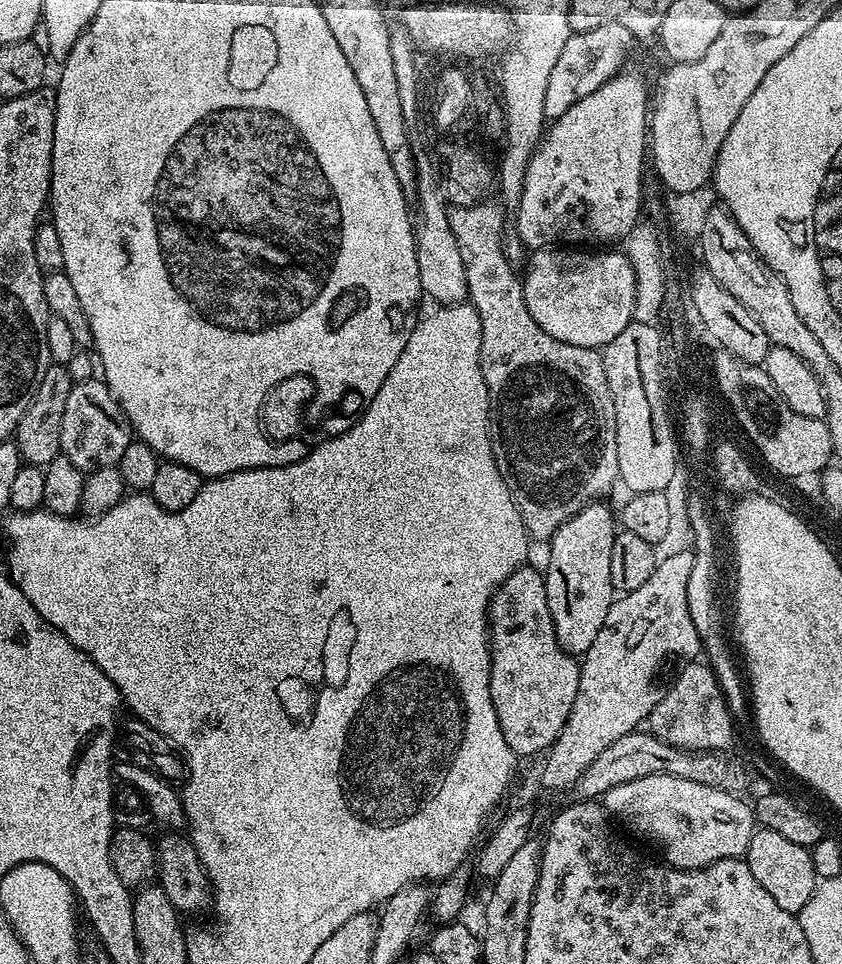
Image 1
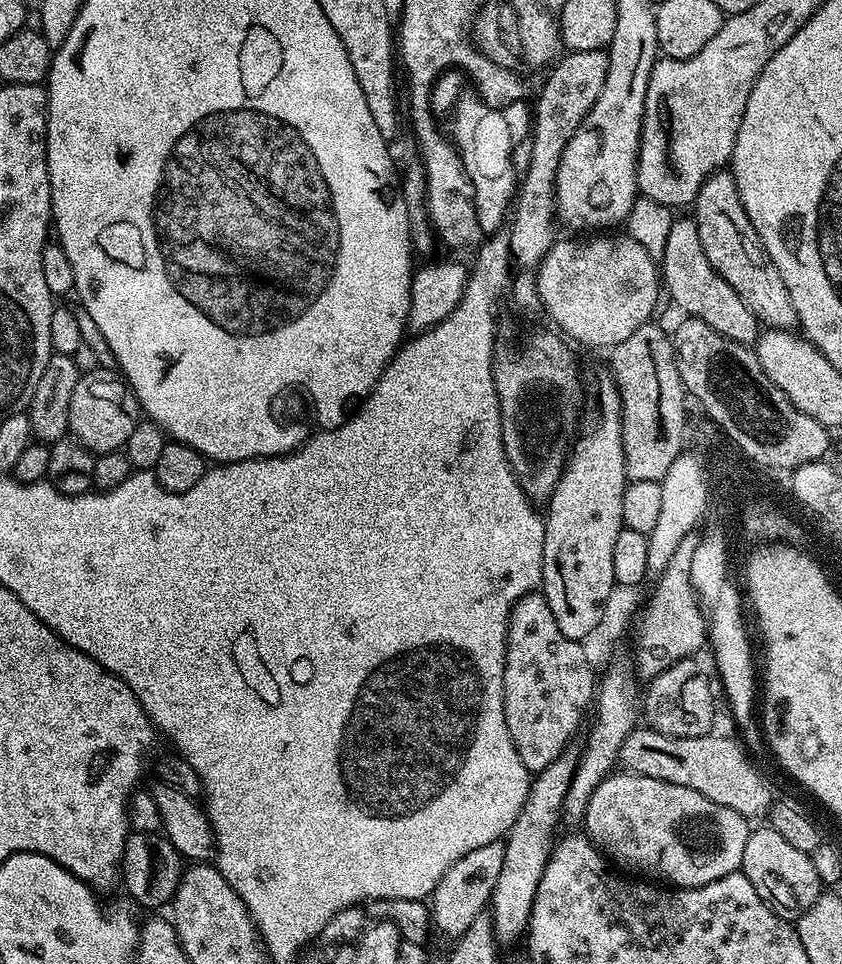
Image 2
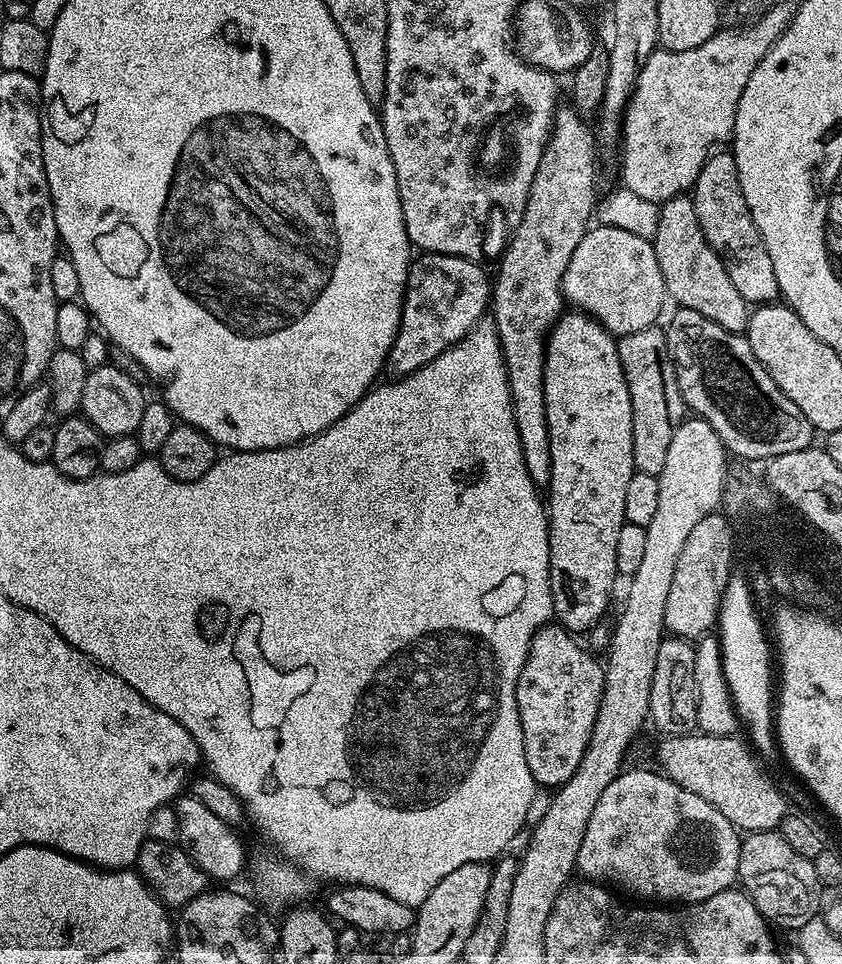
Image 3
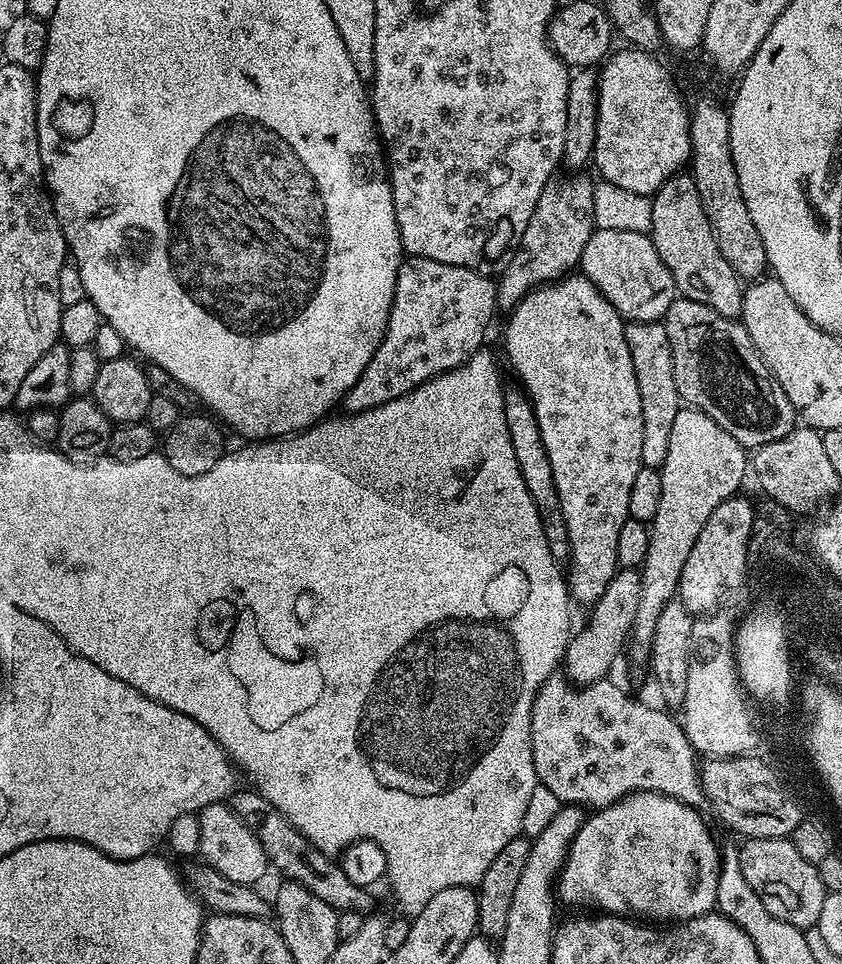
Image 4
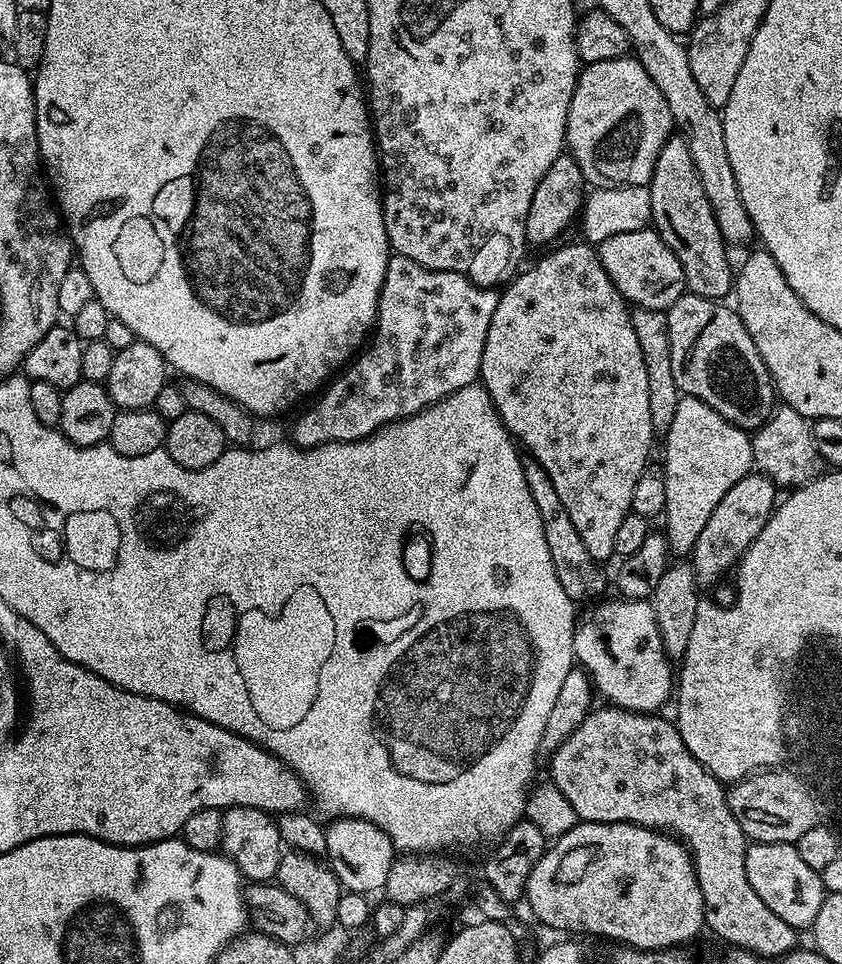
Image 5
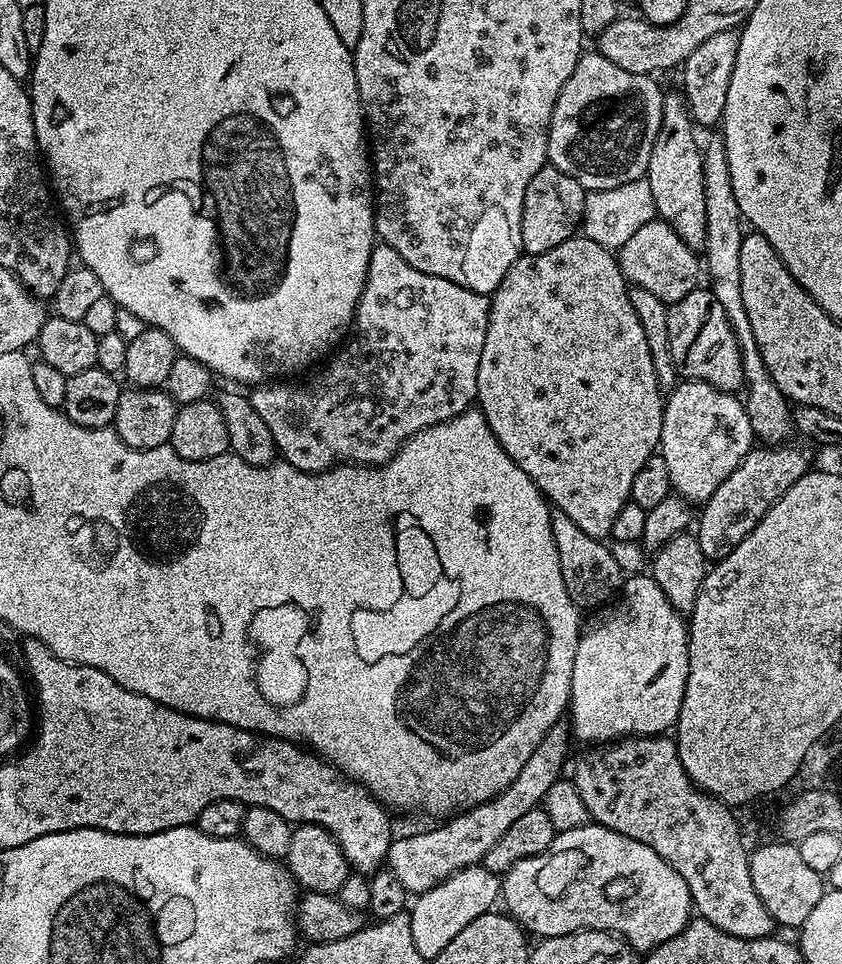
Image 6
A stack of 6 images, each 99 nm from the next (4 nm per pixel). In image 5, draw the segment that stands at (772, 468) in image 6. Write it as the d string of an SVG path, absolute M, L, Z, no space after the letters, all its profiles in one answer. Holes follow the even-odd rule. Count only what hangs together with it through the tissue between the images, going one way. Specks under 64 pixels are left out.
M763 474L744 476L730 490L726 490L726 498L718 502L714 514L710 514L710 522L702 526L702 534L698 534L698 542L694 542L690 553L690 563L696 572L697 581L701 585L712 584L719 576L733 571L740 562L744 551L758 538L762 526L772 517L772 510L778 503L777 485Z

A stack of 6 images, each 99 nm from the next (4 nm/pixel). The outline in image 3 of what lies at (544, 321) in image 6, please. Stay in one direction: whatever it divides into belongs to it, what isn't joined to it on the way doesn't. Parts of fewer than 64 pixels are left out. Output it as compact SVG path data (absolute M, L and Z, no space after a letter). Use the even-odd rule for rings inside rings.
M568 310L561 315L552 331L546 337L544 349L544 405L546 406L546 422L550 434L550 458L552 473L546 485L546 511L548 513L548 541L550 542L550 590L552 591L552 611L555 619L573 634L587 633L597 627L612 600L612 587L618 583L616 574L616 557L618 533L622 531L626 514L626 490L630 478L636 473L634 466L634 410L630 390L626 386L626 374L622 370L622 362L618 358L618 340L598 323L593 316L579 310Z

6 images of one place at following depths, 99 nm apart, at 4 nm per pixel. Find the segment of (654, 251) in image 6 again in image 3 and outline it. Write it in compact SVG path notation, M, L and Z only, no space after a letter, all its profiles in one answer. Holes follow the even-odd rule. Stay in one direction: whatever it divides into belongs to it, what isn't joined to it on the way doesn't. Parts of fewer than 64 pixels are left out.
M605 224L589 227L578 242L560 290L573 309L587 312L617 338L653 327L666 301L662 270L658 270L651 240Z

